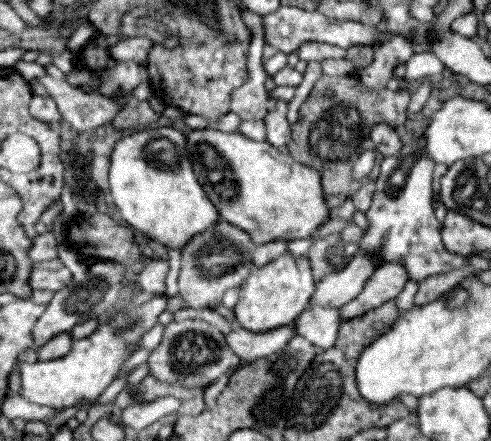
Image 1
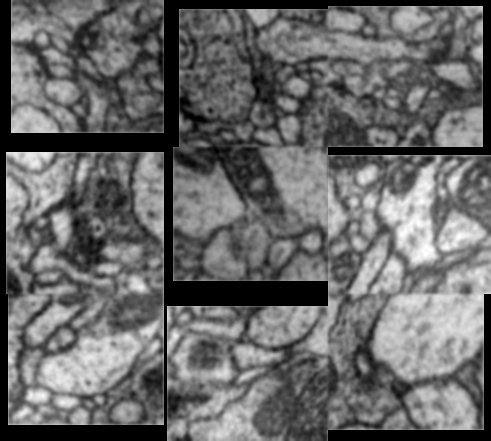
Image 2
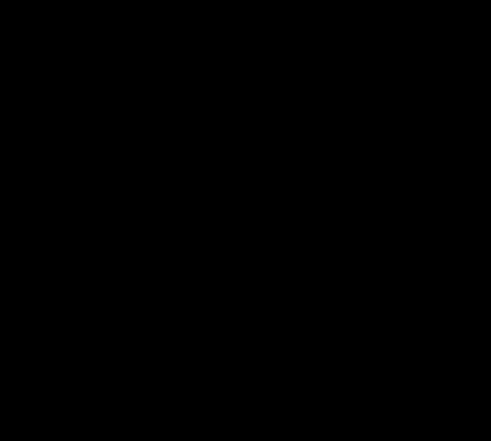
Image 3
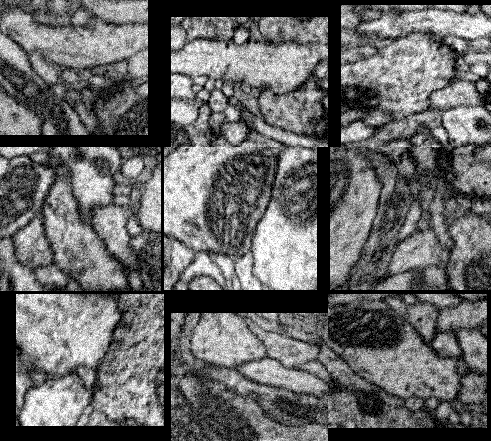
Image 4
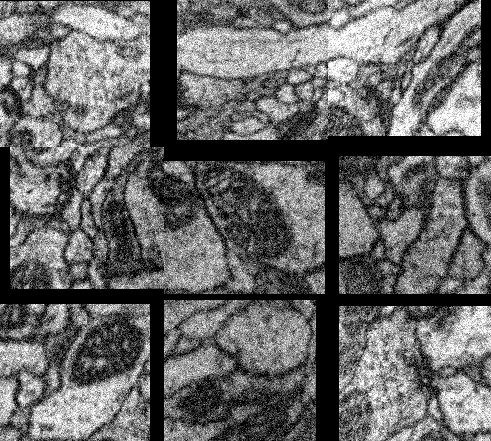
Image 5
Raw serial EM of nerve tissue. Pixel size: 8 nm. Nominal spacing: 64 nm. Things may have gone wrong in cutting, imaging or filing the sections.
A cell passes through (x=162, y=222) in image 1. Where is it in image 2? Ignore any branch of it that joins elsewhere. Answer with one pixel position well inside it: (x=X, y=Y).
(x=195, y=199)

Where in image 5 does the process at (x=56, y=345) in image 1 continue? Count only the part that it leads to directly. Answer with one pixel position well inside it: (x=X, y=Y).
(x=30, y=390)

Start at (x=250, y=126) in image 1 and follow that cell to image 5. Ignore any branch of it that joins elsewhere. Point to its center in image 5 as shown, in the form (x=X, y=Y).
(x=248, y=125)

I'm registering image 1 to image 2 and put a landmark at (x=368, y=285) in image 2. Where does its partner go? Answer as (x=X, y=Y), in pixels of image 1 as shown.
(x=367, y=279)

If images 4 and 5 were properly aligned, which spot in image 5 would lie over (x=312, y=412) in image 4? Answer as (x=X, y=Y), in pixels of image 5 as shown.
(x=173, y=406)

